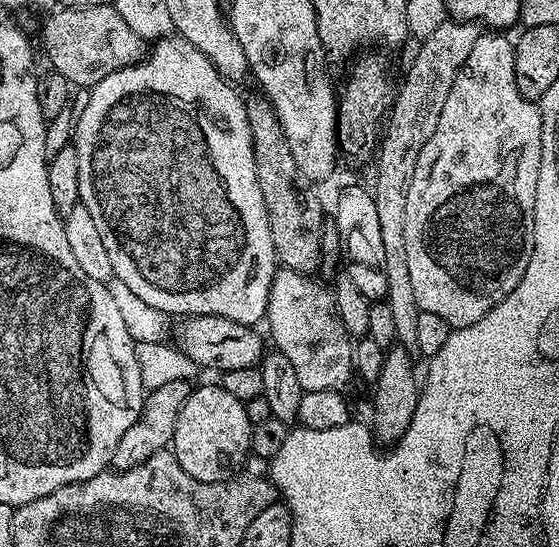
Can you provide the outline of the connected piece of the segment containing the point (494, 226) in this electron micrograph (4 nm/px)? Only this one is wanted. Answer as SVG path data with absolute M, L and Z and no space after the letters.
M484 31L481 32L478 43L474 43L474 51L470 51L466 63L462 63L462 67L458 71L458 79L454 79L454 87L450 87L450 96L446 98L446 103L442 107L442 116L438 118L438 128L434 131L434 135L430 135L426 147L422 147L422 151L418 155L418 163L414 167L414 179L410 183L410 195L406 195L406 264L410 267L410 284L414 286L414 303L418 303L421 313L439 315L441 319L446 319L446 323L451 325L453 329L470 327L470 323L478 323L478 319L482 319L482 315L486 315L486 311L490 311L498 303L502 303L502 299L506 299L506 295L510 295L510 291L514 291L514 287L518 287L518 283L524 280L526 263L530 263L530 255L534 247L534 195L538 187L538 171L542 163L542 115L539 104L535 101L528 101L522 95L522 91L518 91L518 83L514 75L516 46L511 40L507 41L504 37L507 36L496 31Z

